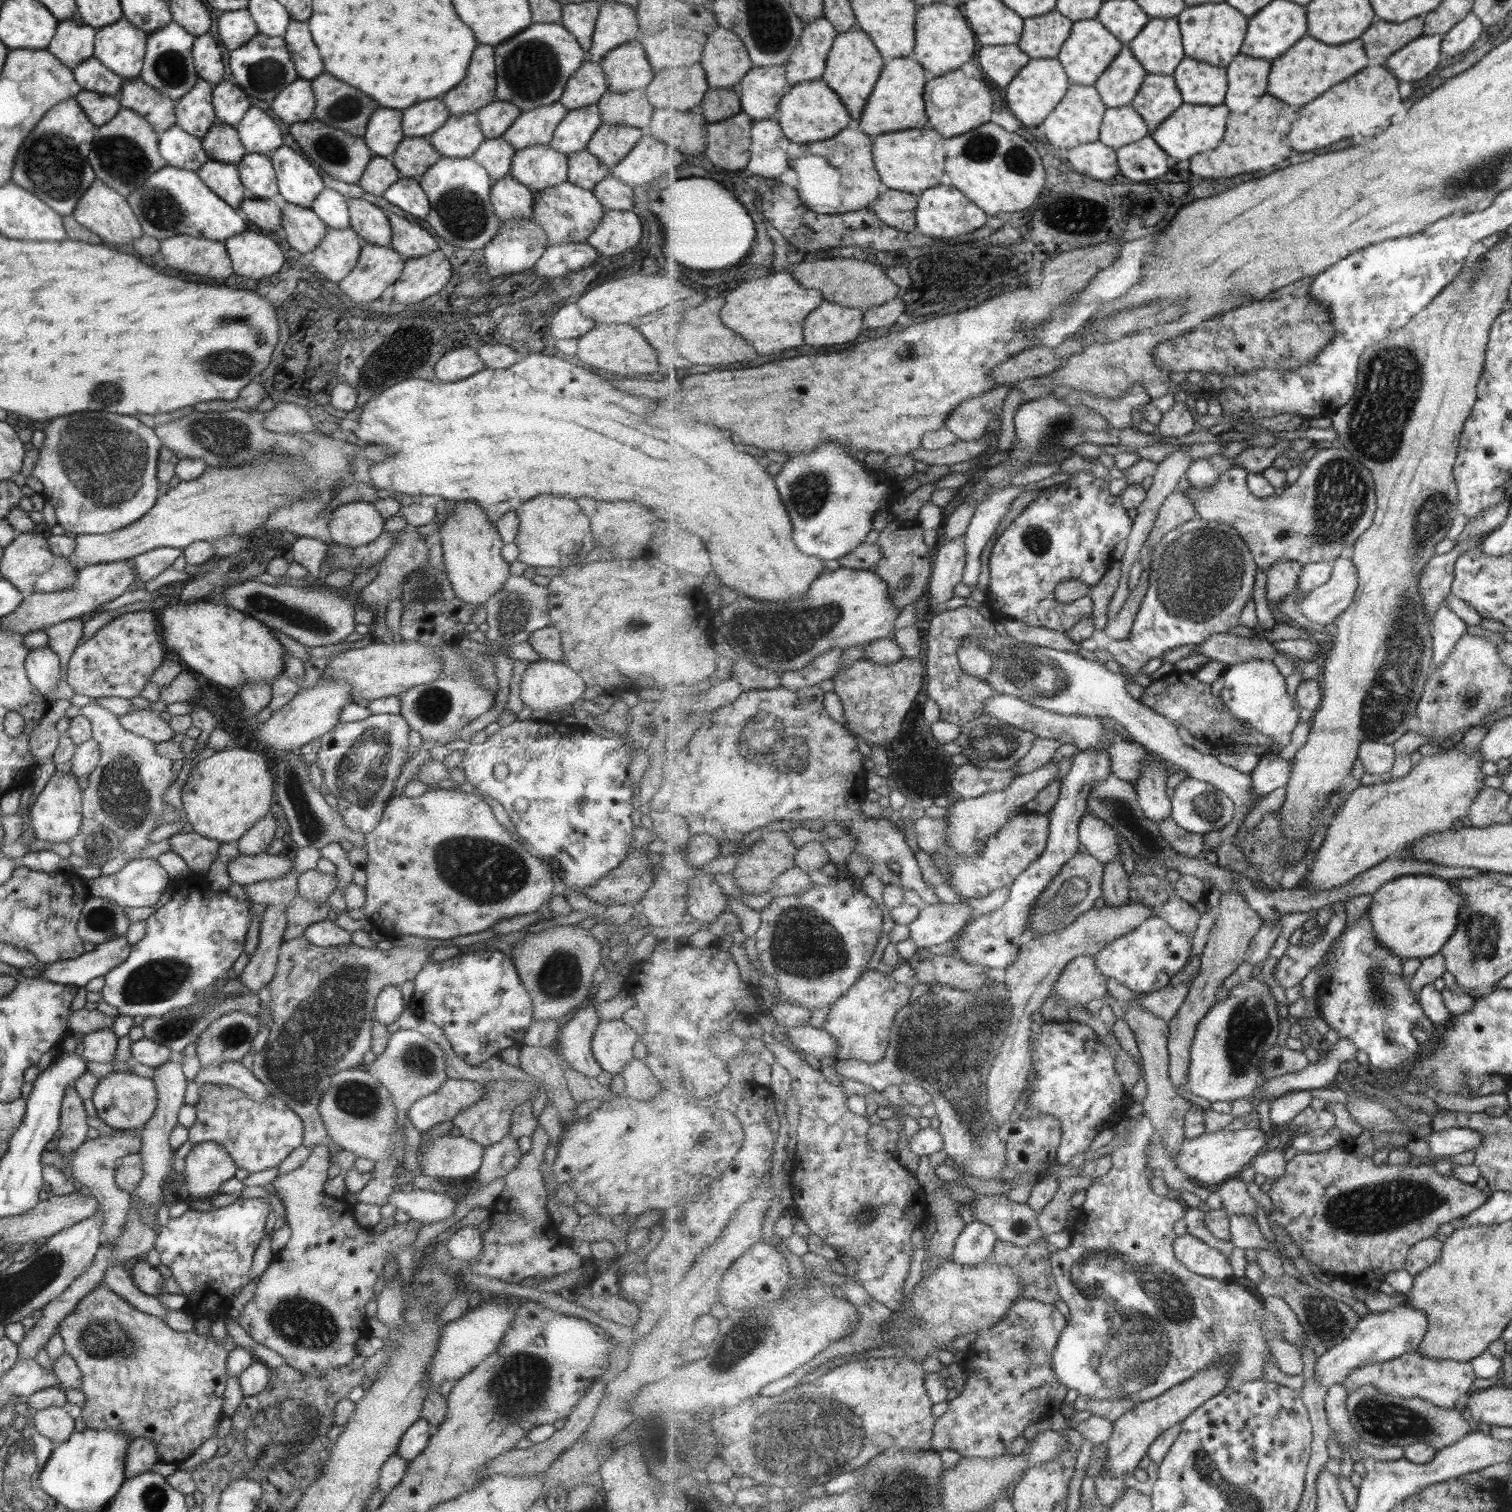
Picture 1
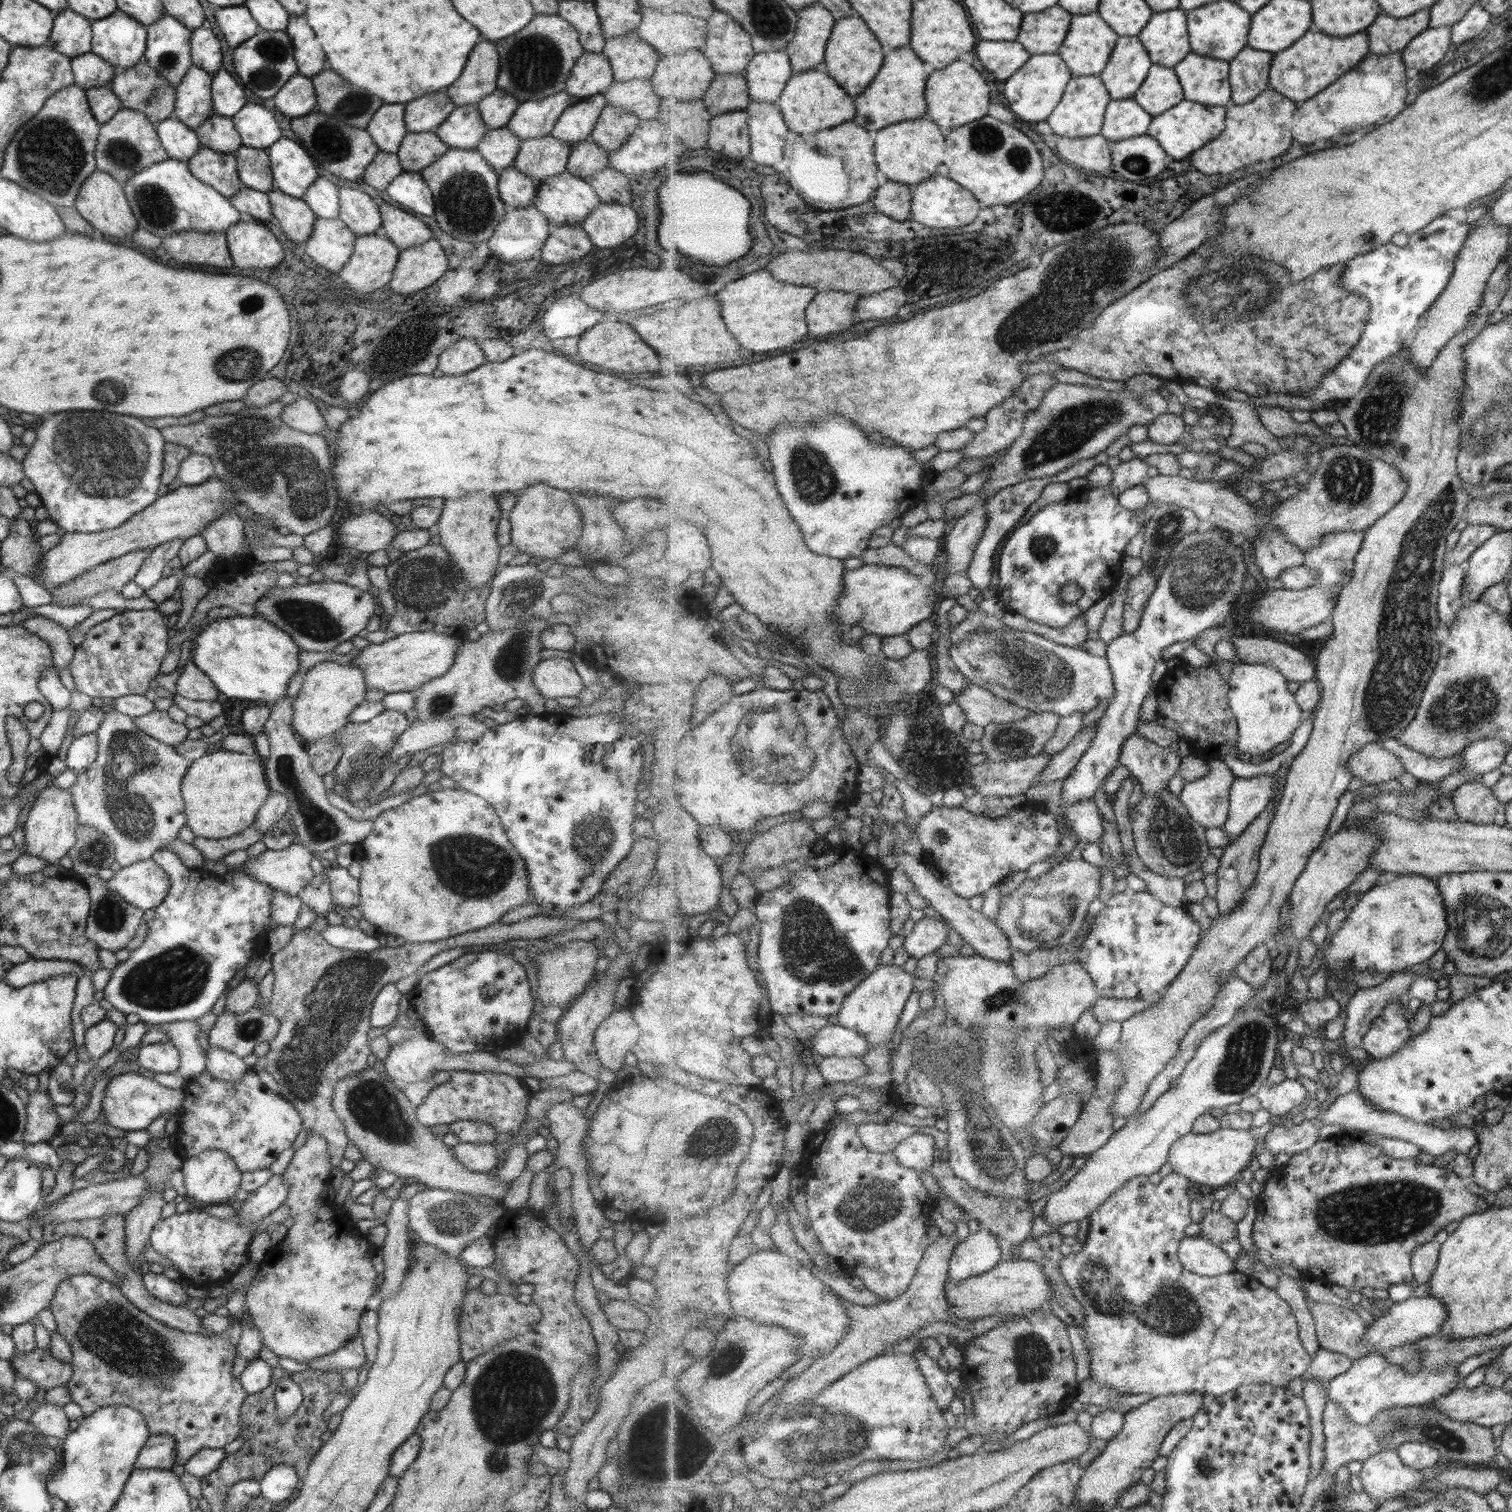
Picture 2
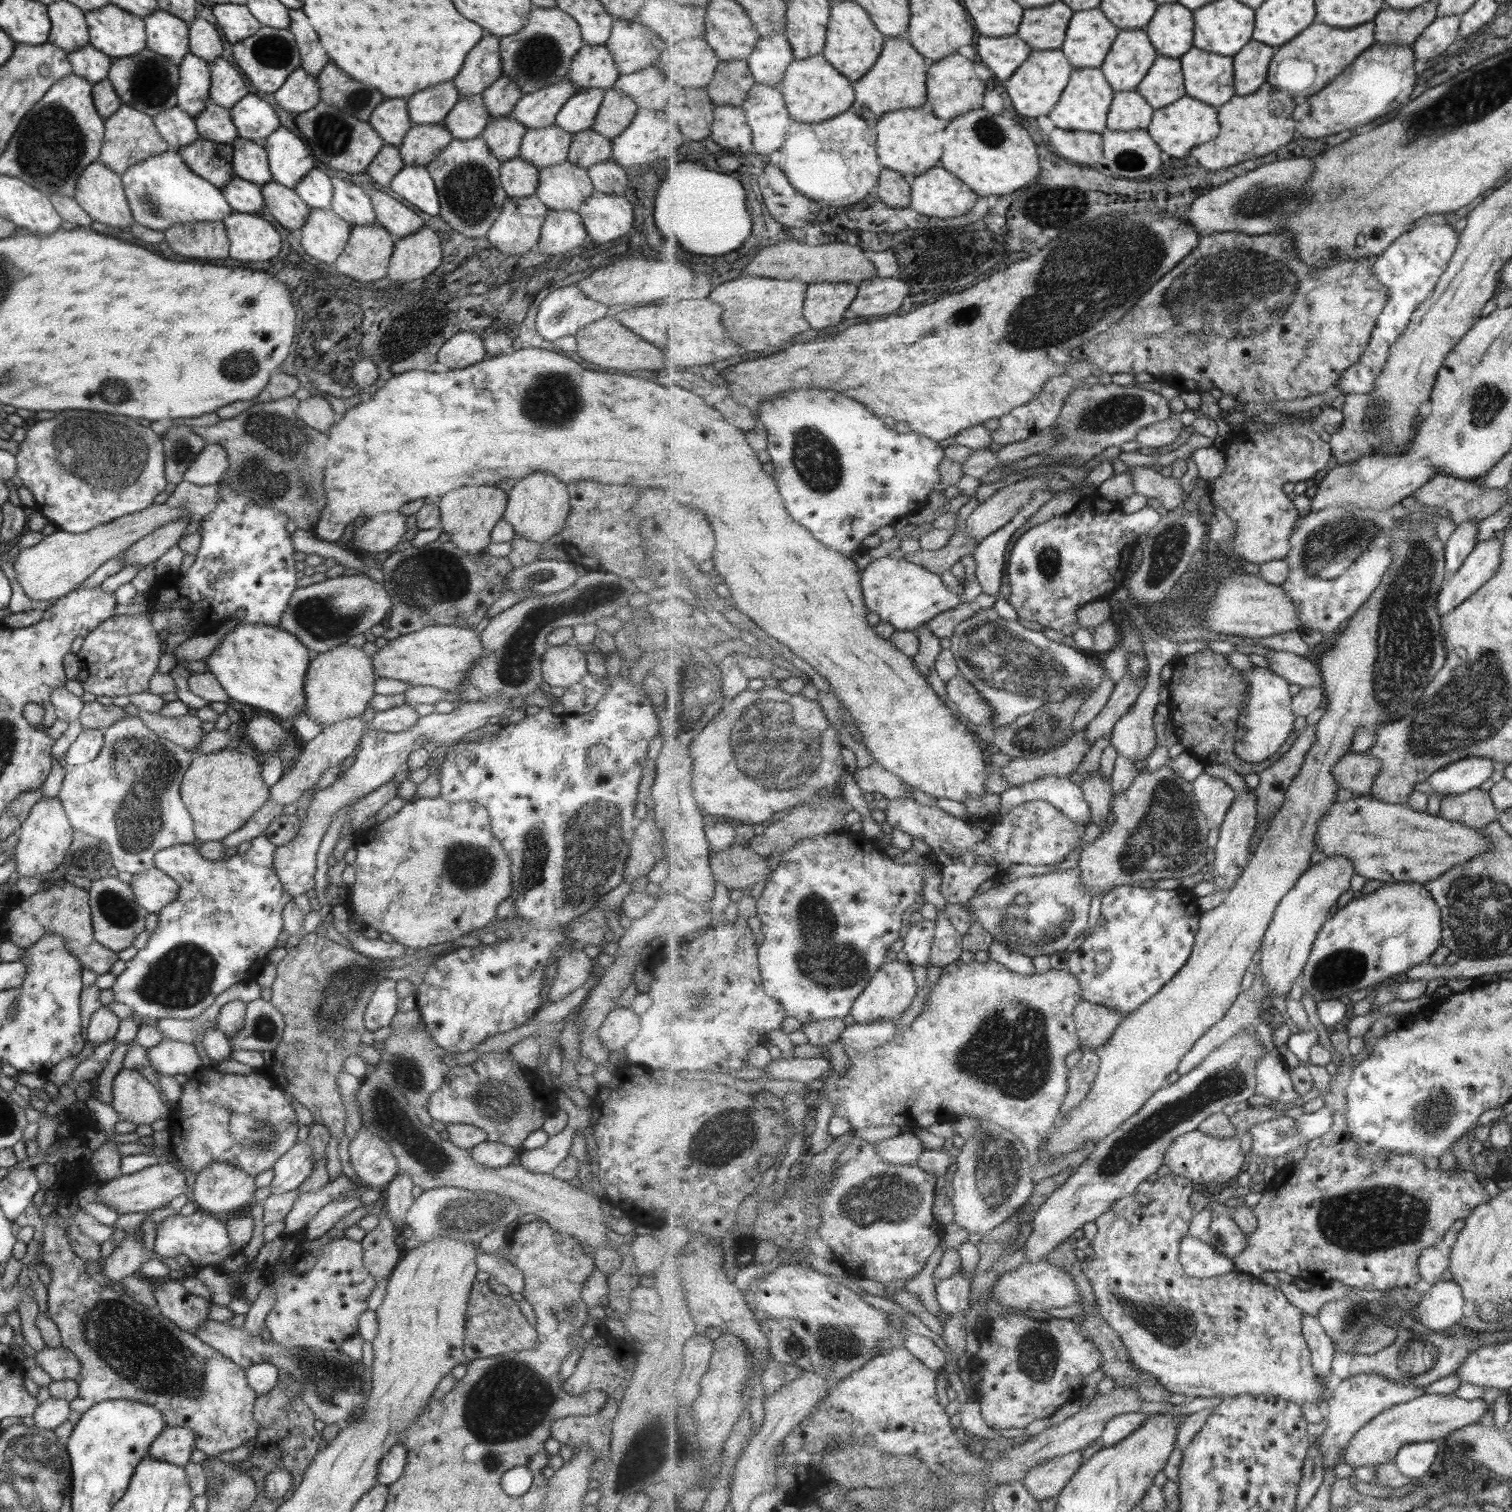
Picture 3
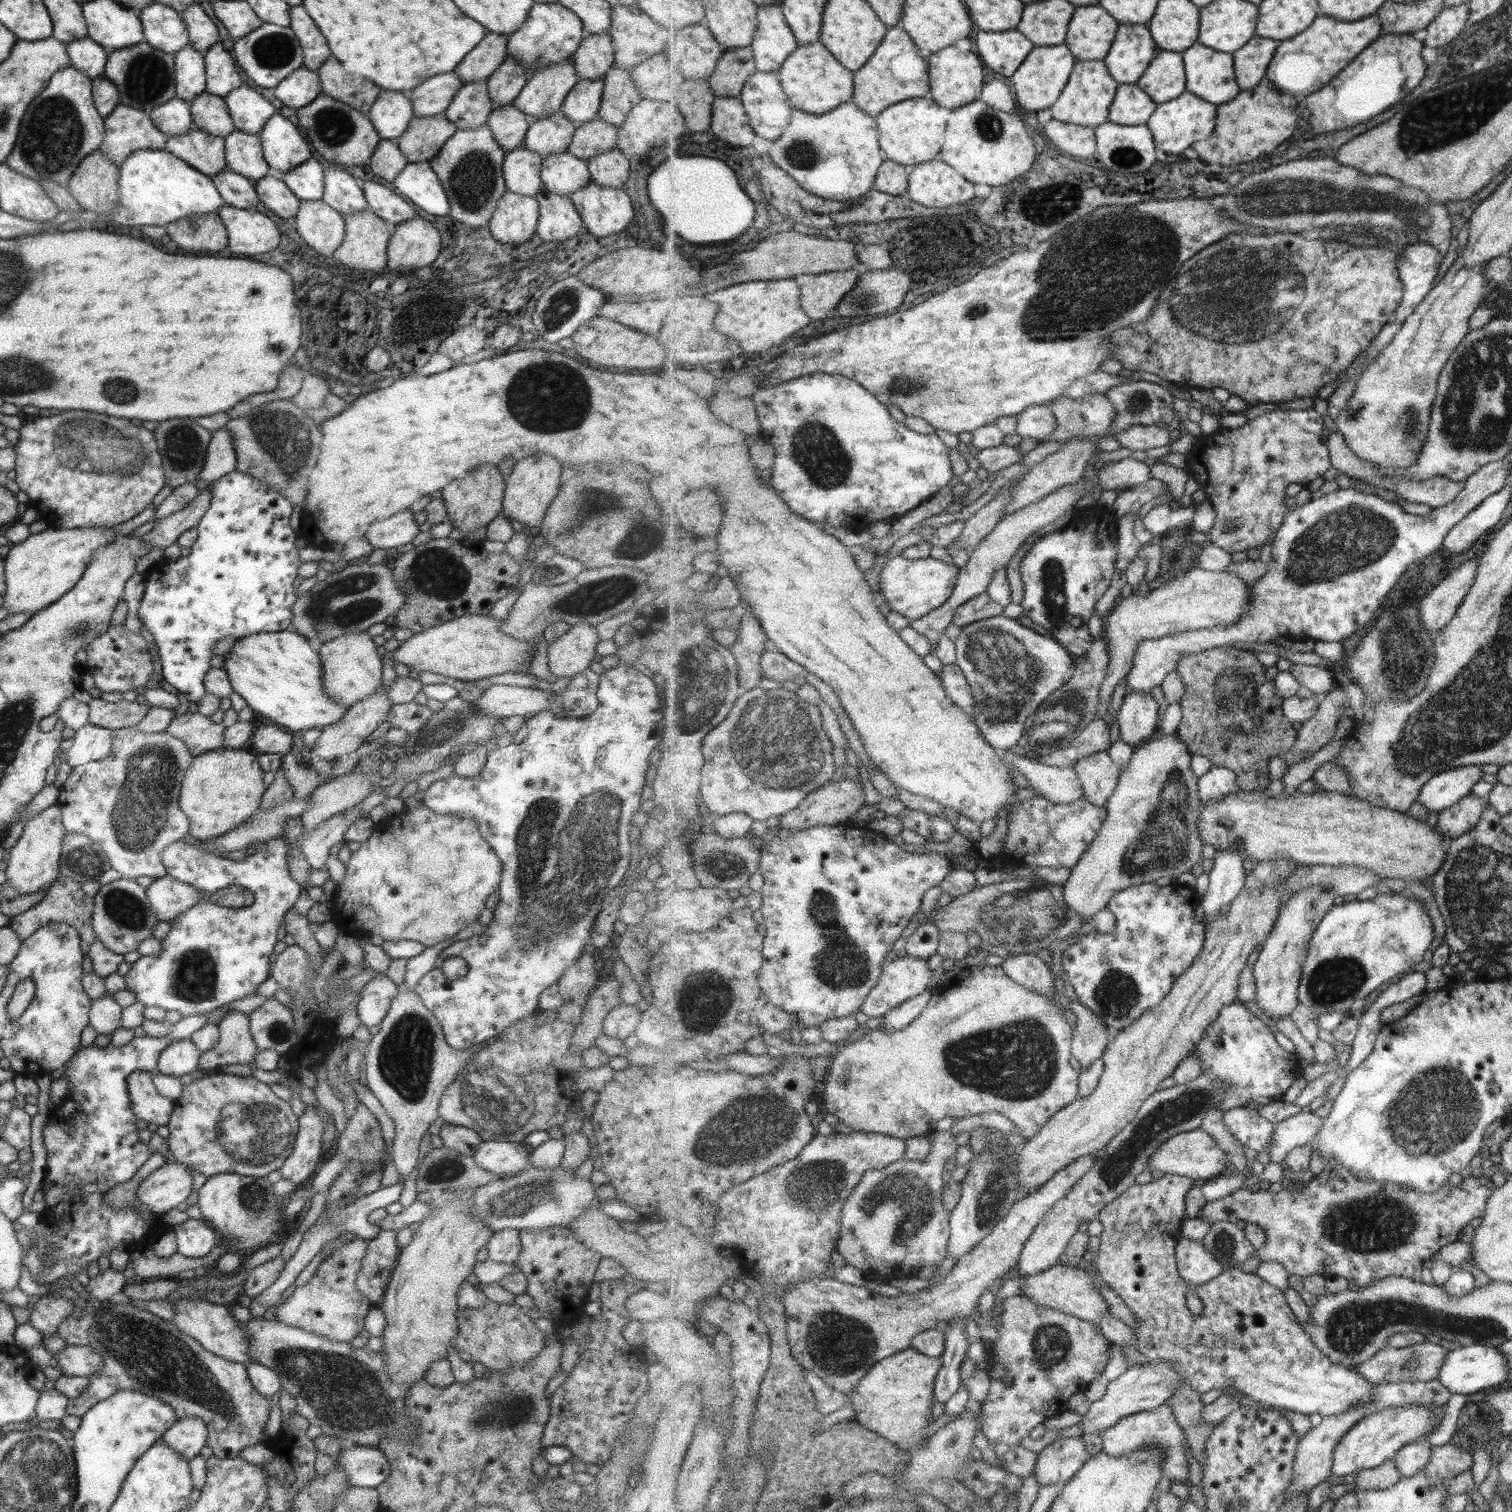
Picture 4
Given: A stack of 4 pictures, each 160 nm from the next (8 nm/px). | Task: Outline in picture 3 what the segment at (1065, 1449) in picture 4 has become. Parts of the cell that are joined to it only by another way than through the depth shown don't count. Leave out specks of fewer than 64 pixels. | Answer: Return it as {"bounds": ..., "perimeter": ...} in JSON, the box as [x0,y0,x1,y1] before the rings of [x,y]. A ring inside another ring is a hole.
{"bounds":[1023,1451,1085,1500],"perimeter":[[[1081,1451],[1069,1453],[1031,1469],[1023,1481],[1037,1500],[1058,1498],[1083,1464],[1085,1458]]]}

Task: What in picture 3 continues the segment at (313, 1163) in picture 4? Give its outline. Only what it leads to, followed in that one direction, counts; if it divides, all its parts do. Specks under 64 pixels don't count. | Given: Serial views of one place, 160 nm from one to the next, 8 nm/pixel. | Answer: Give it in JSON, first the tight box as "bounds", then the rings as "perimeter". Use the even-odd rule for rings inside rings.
{"bounds":[269,1141,312,1195],"perimeter":[[[306,1141],[294,1144],[273,1163],[269,1192],[271,1195],[279,1195],[295,1191],[312,1168],[312,1150],[306,1145]]]}

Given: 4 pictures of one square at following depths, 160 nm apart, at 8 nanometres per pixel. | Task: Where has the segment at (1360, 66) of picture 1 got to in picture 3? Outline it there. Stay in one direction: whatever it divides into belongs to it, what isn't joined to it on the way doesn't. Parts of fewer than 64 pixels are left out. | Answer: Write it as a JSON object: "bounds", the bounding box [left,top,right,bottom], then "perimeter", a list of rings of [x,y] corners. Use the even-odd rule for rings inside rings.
{"bounds":[1267,22,1376,97],"perimeter":[[[1369,22],[1357,27],[1343,29],[1340,27],[1329,26],[1324,23],[1314,23],[1308,26],[1295,39],[1290,40],[1281,47],[1277,48],[1276,55],[1268,70],[1267,82],[1275,85],[1275,73],[1279,68],[1279,62],[1285,58],[1299,58],[1299,60],[1311,60],[1317,67],[1317,82],[1313,88],[1307,90],[1307,97],[1313,96],[1324,90],[1333,79],[1337,79],[1361,54],[1364,54],[1376,42],[1376,25]]]}

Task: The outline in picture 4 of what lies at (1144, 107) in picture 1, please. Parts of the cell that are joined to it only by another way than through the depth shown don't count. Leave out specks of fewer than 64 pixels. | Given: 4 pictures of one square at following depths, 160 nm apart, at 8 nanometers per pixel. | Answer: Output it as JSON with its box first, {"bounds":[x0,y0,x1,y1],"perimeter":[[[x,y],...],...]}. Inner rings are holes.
{"bounds":[1137,50,1187,105],"perimeter":[[[1161,50],[1137,83],[1159,105],[1179,98],[1187,90],[1183,53]]]}

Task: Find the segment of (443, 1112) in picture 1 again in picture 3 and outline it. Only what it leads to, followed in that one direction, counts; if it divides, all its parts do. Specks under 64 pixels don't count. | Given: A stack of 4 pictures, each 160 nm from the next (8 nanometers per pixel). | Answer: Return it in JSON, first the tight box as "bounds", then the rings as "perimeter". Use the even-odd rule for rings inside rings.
{"bounds":[426,1051,558,1150],"perimeter":[[[491,1051],[465,1067],[449,1068],[441,1086],[429,1095],[426,1109],[431,1120],[476,1126],[485,1132],[487,1141],[519,1150],[525,1137],[541,1129],[545,1118],[555,1113],[557,1096],[558,1090],[544,1085],[538,1071],[527,1070],[509,1054]]]}

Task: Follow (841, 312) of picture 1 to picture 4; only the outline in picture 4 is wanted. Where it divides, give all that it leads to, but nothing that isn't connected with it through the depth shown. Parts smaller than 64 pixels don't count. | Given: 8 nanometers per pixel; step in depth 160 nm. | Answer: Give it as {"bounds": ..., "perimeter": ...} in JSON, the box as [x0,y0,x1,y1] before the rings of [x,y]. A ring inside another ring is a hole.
{"bounds":[795,263,869,320],"perimeter":[[[860,263],[848,270],[834,270],[833,272],[824,272],[823,274],[799,275],[795,278],[797,284],[801,287],[801,300],[804,311],[809,315],[811,320],[825,320],[830,318],[831,312],[836,312],[844,296],[853,290],[857,281],[869,269],[866,264]]]}

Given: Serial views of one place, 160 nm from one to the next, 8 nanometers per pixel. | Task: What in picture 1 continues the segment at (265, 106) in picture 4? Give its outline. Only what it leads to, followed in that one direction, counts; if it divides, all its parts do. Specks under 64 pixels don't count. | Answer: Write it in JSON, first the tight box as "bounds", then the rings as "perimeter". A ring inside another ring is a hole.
{"bounds":[234,107,281,155],"perimeter":[[[249,107],[234,129],[247,153],[270,155],[281,146],[279,128],[259,108]]]}

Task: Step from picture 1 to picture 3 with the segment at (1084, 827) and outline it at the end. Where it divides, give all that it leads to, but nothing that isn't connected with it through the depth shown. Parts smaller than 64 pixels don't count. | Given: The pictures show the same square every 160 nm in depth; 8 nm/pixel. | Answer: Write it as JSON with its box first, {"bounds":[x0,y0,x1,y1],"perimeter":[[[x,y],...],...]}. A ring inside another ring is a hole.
{"bounds":[994,776,1092,824],"perimeter":[[[1044,776],[1044,778],[1040,778],[1035,782],[1027,782],[1017,788],[1013,786],[1007,788],[999,794],[999,809],[994,817],[1003,818],[1013,808],[1032,800],[1049,801],[1077,824],[1089,824],[1089,822],[1092,822],[1092,810],[1088,800],[1084,797],[1084,790],[1069,780],[1069,776]]]}

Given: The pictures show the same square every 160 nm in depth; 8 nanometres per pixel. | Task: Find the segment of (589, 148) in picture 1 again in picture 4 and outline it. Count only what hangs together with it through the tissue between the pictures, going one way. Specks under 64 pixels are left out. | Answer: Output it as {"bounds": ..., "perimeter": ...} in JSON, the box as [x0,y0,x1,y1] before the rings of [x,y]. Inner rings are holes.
{"bounds":[599,65,642,128],"perimeter":[[[612,65],[602,78],[602,95],[599,119],[619,128],[633,106],[642,99],[630,77],[630,69],[623,70]]]}

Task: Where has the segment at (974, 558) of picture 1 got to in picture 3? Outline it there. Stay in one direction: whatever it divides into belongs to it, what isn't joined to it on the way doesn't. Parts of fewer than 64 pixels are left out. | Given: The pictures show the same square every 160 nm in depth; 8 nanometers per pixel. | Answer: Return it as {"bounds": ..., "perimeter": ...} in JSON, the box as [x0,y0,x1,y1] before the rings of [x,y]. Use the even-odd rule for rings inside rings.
{"bounds":[971,490,1053,598],"perimeter":[[[1034,490],[1033,500],[1027,506],[1023,506],[1011,522],[984,538],[972,552],[971,555],[976,562],[976,578],[983,593],[1000,598],[1001,589],[1007,581],[1007,554],[1013,543],[1011,538],[1017,529],[1035,516],[1049,500],[1053,500],[1051,495],[1042,495],[1039,490]]]}

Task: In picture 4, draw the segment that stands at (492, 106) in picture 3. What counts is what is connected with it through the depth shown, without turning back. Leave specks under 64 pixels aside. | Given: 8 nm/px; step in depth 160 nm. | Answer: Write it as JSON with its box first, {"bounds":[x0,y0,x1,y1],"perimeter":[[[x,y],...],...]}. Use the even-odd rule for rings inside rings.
{"bounds":[485,55,527,109],"perimeter":[[[506,55],[505,60],[485,81],[486,91],[493,104],[493,109],[497,109],[512,104],[512,100],[525,86],[527,75],[522,66]]]}

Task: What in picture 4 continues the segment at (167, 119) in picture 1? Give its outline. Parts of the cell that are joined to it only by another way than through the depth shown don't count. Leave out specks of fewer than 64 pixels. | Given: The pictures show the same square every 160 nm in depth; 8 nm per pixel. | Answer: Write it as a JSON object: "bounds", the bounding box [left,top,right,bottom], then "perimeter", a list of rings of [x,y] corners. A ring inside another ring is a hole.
{"bounds":[104,41,175,115],"perimeter":[[[145,41],[110,52],[104,66],[104,75],[117,90],[121,104],[146,115],[156,106],[175,97],[174,55],[161,52]]]}

